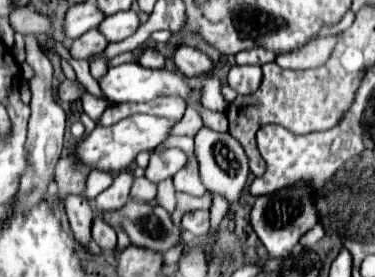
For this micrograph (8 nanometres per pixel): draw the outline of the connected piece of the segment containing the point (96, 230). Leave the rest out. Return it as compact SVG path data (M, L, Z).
M95 217L95 219L93 219L93 241L95 241L103 251L105 251L105 249L113 251L113 249L117 247L115 229L113 229L107 221Z

